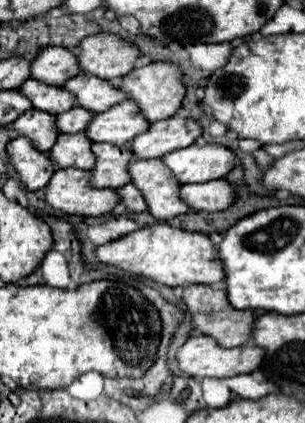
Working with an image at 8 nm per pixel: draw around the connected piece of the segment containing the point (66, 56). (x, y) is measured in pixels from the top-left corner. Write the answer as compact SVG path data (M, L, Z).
M46 46L34 56L30 76L50 86L62 86L64 80L80 72L74 54L62 46Z

